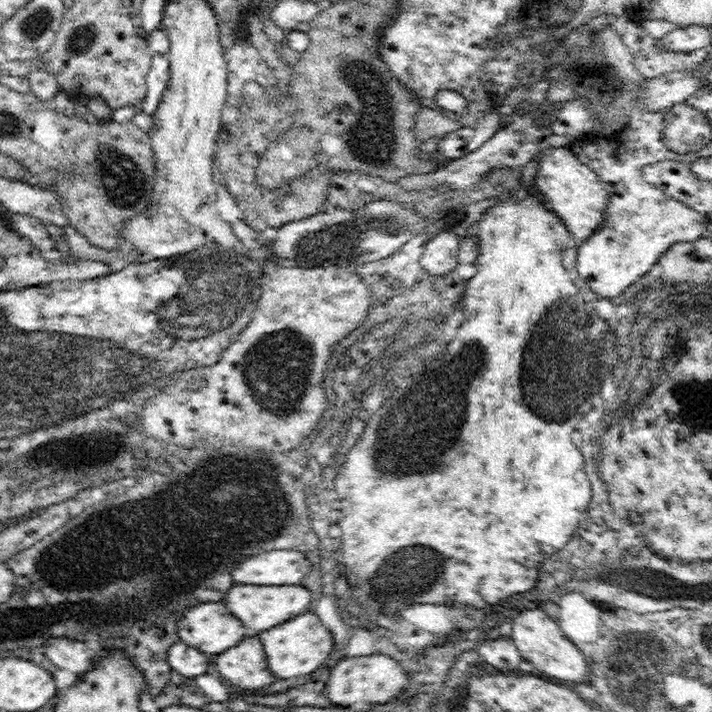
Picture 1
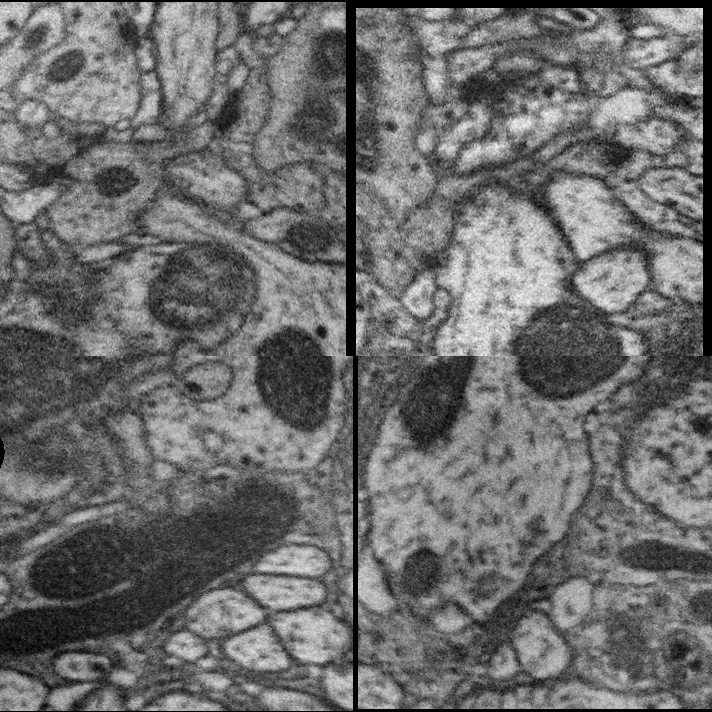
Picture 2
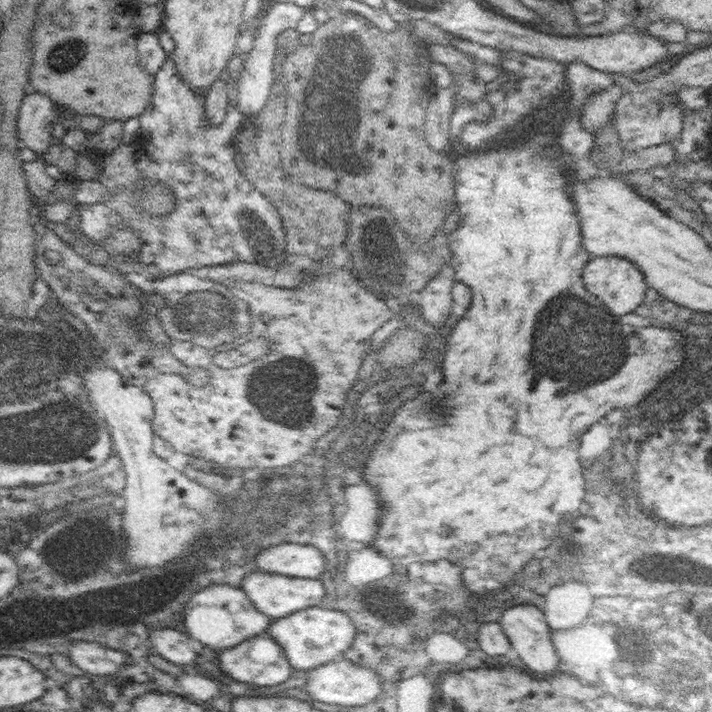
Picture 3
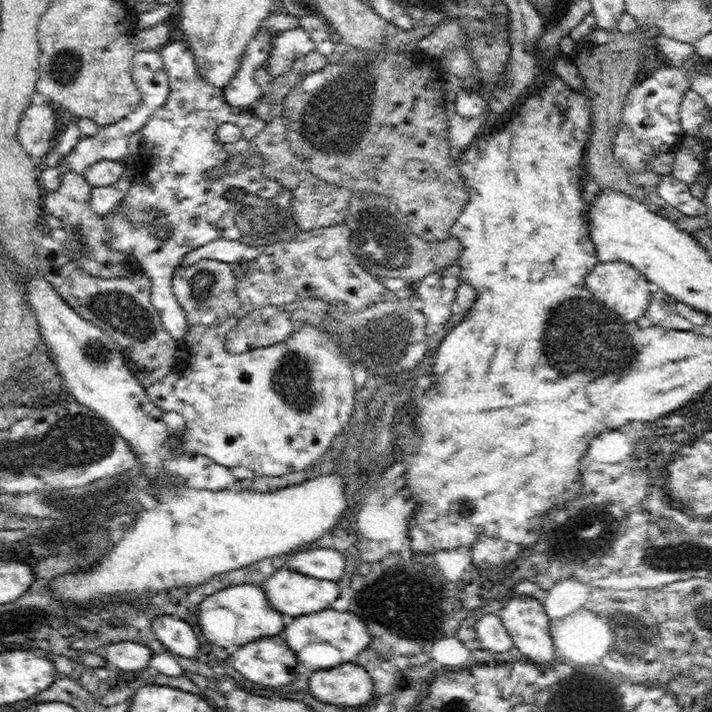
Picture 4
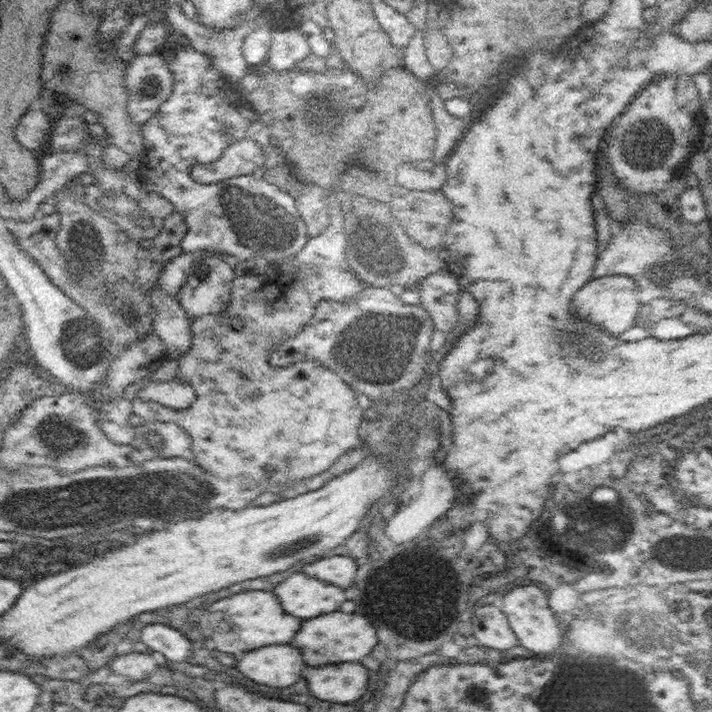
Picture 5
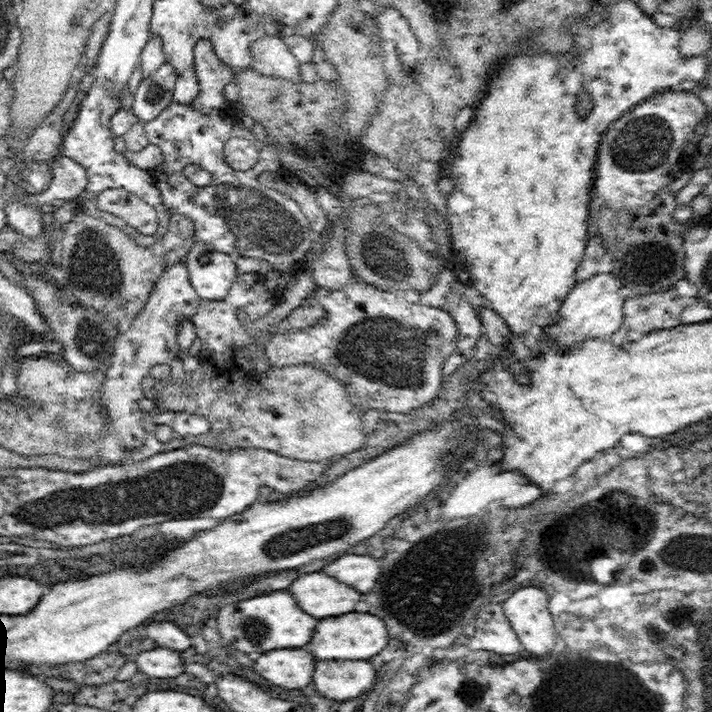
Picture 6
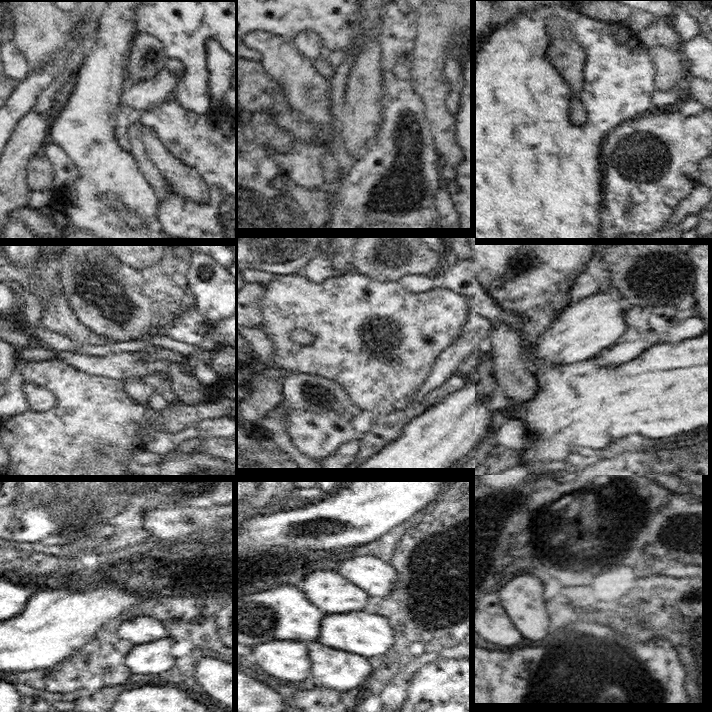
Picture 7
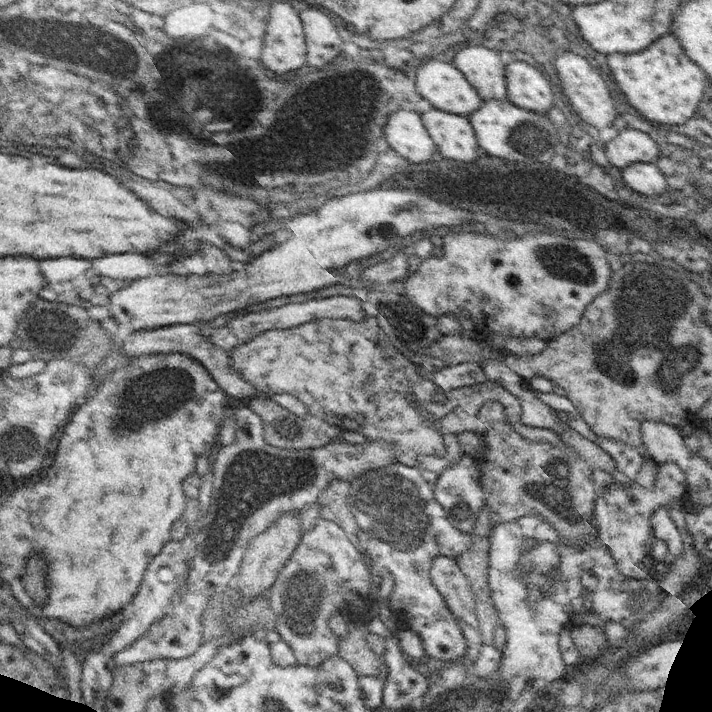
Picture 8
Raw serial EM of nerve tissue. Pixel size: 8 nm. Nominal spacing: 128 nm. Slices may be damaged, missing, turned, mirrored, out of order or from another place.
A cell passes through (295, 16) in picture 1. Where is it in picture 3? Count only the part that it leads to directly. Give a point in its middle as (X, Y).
(255, 83)

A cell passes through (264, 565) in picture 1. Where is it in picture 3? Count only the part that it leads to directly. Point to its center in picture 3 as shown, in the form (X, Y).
(297, 559)

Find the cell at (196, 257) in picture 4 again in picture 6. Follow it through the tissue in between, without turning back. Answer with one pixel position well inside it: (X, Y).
(153, 338)

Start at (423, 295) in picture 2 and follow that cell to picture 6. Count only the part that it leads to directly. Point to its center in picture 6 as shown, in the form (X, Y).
(469, 326)

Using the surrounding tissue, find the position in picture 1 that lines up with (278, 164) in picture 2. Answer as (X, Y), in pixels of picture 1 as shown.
(286, 181)

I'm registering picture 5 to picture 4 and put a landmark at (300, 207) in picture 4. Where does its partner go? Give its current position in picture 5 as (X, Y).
(296, 210)

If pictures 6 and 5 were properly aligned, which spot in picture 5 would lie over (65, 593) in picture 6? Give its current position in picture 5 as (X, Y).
(50, 596)

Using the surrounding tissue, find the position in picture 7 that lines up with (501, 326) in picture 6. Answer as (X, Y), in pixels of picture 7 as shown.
(499, 326)

